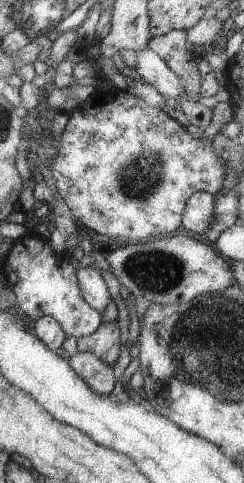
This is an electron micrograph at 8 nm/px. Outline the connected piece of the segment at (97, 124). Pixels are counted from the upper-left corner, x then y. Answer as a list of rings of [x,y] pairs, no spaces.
[[[126,90],[118,91],[118,93],[95,93],[86,101],[78,104],[76,109],[72,111],[69,117],[70,121],[63,131],[62,139],[60,139],[60,147],[58,147],[58,157],[52,163],[51,173],[55,179],[55,187],[67,204],[73,220],[81,223],[82,226],[88,227],[90,230],[107,235],[109,238],[126,239],[126,241],[146,241],[154,237],[172,234],[183,227],[183,215],[187,209],[188,201],[196,192],[210,192],[215,196],[222,192],[224,181],[226,181],[226,163],[222,161],[222,157],[216,153],[217,148],[210,139],[204,136],[196,139],[190,135],[190,131],[186,130],[186,126],[181,125],[176,119],[172,119],[168,113],[152,107],[148,103],[144,103],[142,99],[134,97]]]

